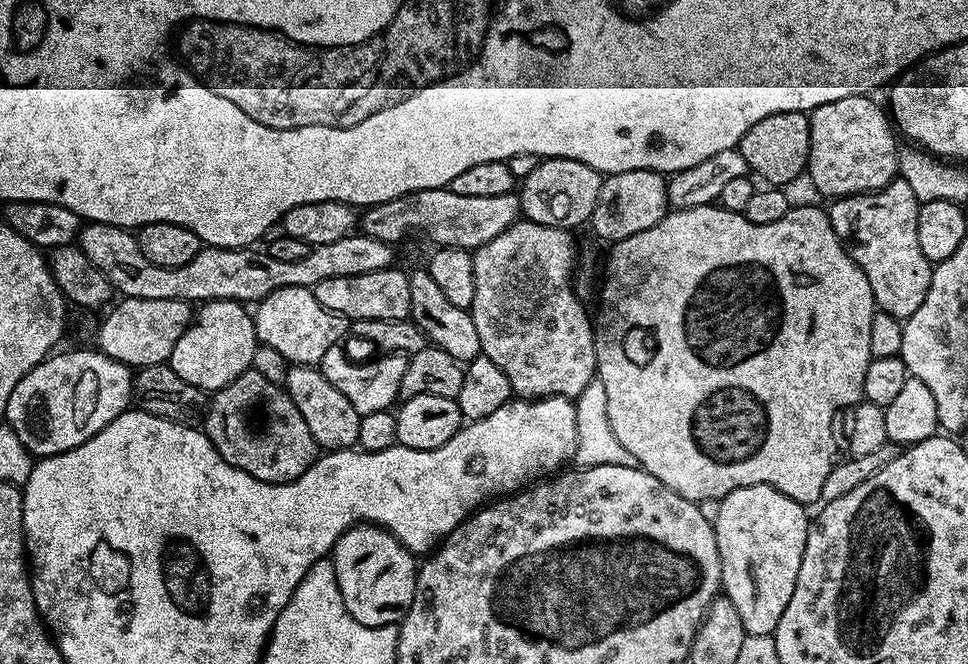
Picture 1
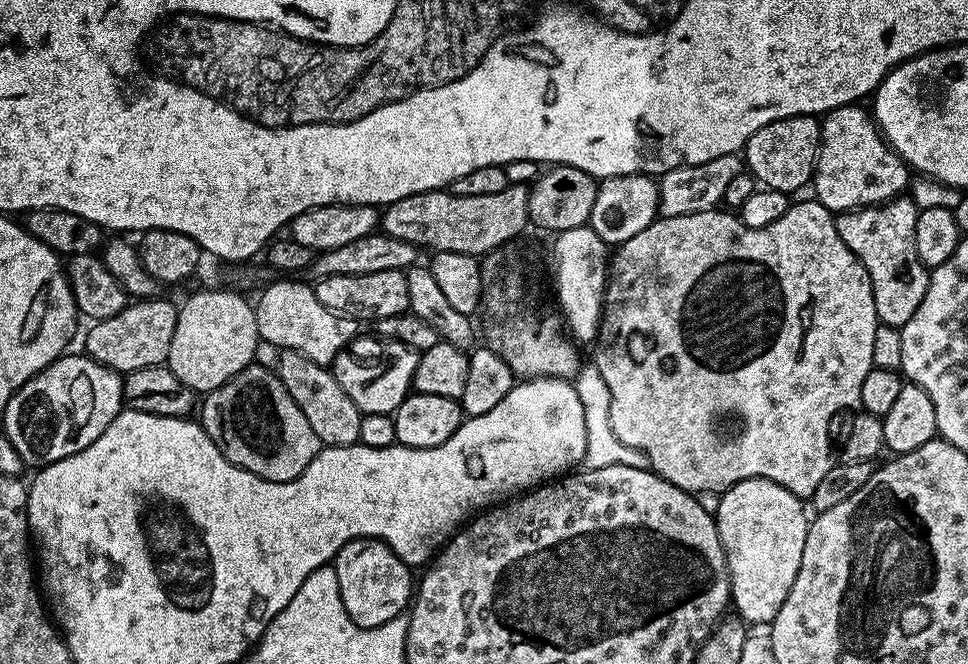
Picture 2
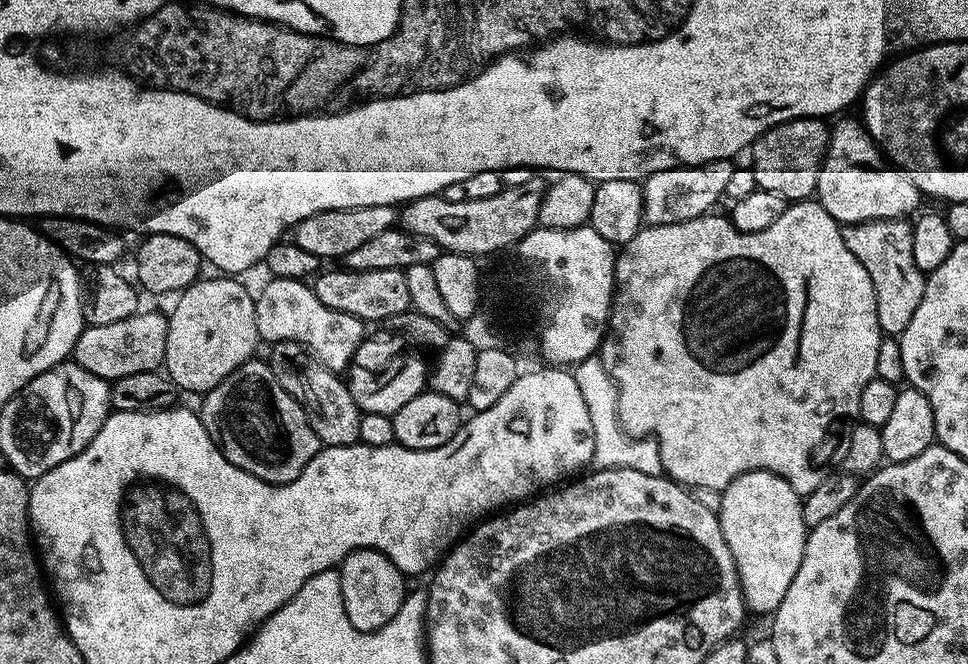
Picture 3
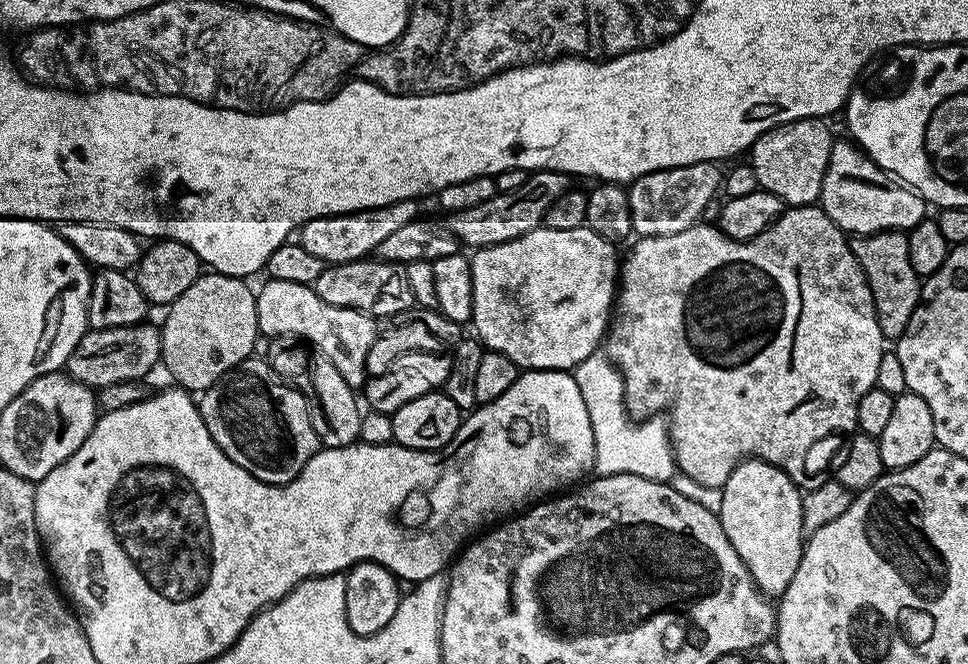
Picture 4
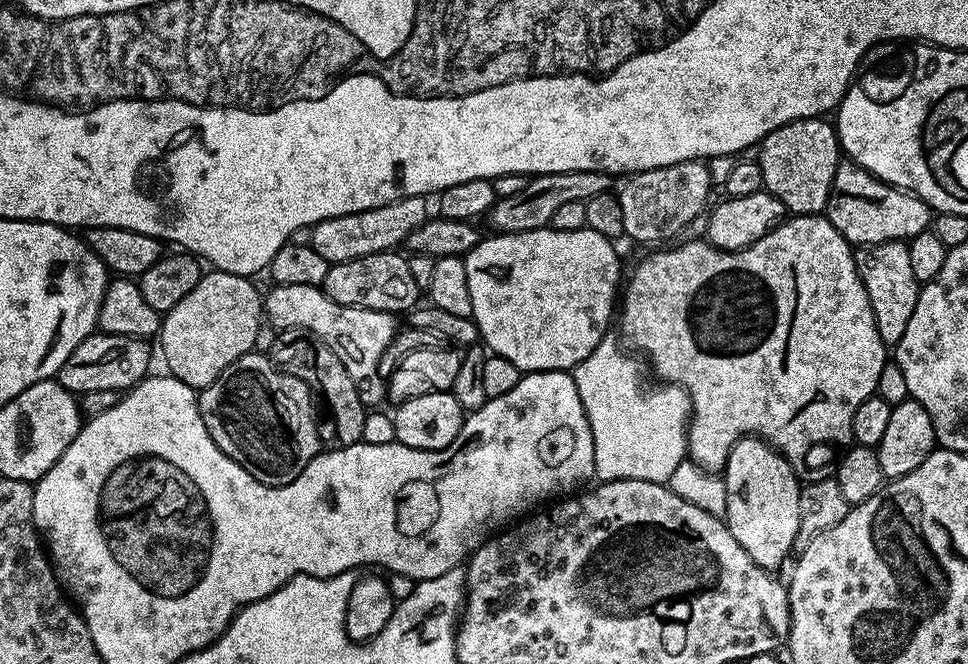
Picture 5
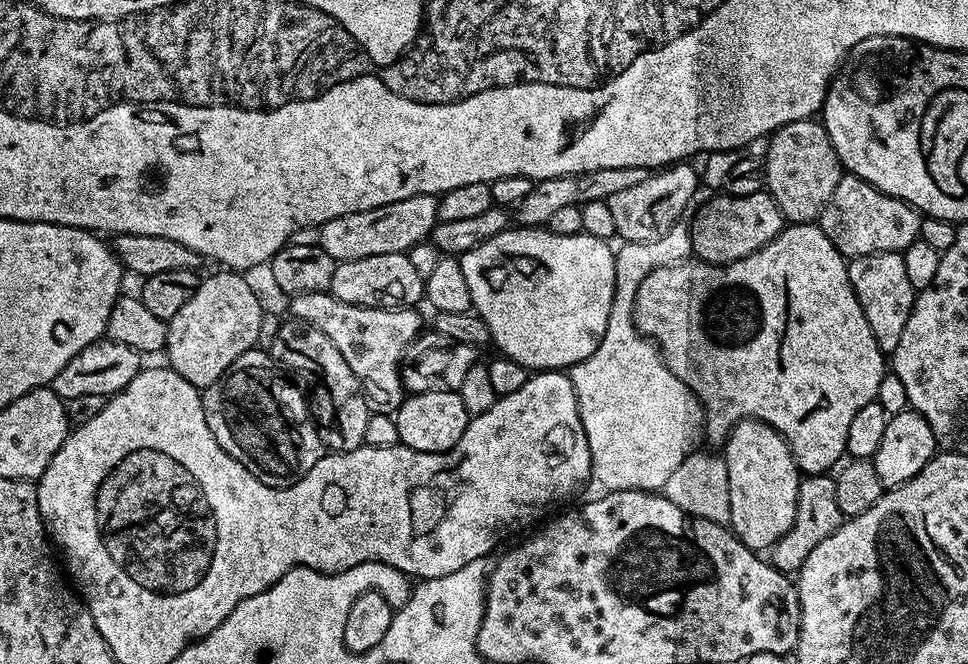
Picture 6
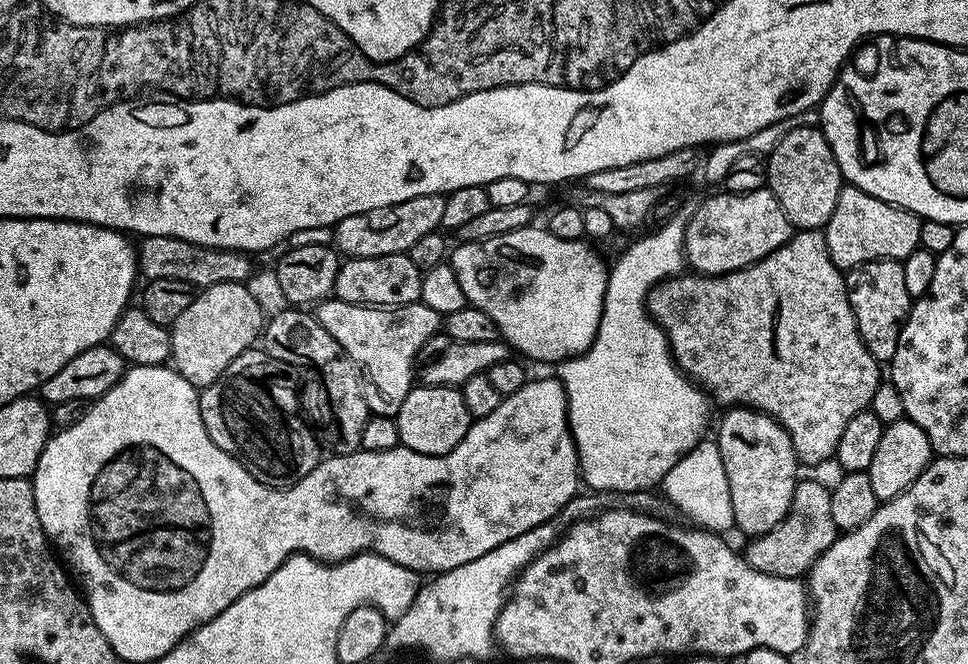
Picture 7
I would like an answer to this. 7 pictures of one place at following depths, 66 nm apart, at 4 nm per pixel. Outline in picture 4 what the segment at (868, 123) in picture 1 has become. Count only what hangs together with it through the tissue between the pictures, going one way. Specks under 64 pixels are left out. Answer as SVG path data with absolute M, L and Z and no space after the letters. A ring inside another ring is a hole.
M837 139L830 150L826 178L818 201L819 207L846 234L873 236L879 232L903 232L918 226L926 218L926 202L907 184L883 172L851 139Z

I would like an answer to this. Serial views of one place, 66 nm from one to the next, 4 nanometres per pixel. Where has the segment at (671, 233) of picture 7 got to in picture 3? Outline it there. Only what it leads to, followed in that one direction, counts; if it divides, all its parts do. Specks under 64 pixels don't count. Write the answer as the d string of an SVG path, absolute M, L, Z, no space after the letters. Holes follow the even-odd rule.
M599 355L590 356L575 365L574 375L578 382L578 390L582 390L582 402L586 402L586 410L590 410L590 426L594 430L594 454L592 464L597 469L629 468L642 470L642 474L659 476L664 472L660 446L652 438L637 438L629 436L624 431L618 418L618 394L616 384L606 374Z

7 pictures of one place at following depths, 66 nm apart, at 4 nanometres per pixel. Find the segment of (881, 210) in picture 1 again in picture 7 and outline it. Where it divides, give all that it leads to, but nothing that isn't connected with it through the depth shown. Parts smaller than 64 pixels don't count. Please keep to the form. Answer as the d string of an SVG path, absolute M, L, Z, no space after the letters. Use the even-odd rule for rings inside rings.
M871 260L853 268L847 273L848 301L854 310L854 318L858 326L858 334L870 350L870 354L877 362L891 362L894 350L898 350L898 334L902 334L902 326L906 322L908 312L912 309L914 297L906 294L906 281L902 275L902 263L899 260Z

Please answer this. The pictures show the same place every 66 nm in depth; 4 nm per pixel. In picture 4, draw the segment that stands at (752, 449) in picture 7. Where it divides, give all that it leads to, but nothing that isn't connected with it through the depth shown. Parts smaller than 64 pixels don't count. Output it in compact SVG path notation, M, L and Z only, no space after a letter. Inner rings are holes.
M749 458L741 460L720 492L722 506L718 515L722 530L726 530L726 538L730 538L730 546L738 550L738 558L742 558L761 592L769 598L779 598L786 586L790 586L790 578L794 578L794 570L798 570L798 562L804 553L806 533L802 526L801 489L781 468L759 458Z

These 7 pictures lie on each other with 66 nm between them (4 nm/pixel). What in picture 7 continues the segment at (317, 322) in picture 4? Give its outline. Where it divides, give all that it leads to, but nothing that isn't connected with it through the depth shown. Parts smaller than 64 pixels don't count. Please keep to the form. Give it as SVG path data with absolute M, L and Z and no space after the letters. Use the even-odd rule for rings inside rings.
M335 298L321 300L315 305L314 315L325 330L342 346L361 373L385 396L399 406L414 387L414 373L418 368L416 355L424 343L442 328L440 313L422 303L401 304L399 308L366 308Z

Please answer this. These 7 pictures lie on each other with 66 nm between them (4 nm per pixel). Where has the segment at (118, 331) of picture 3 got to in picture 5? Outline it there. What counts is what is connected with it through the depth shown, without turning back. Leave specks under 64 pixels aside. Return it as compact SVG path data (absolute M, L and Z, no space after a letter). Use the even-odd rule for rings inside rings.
M87 336L61 366L58 373L60 385L73 394L94 390L112 390L116 393L131 390L149 375L148 363L152 360L152 352L148 347L145 341L135 340L133 336Z

